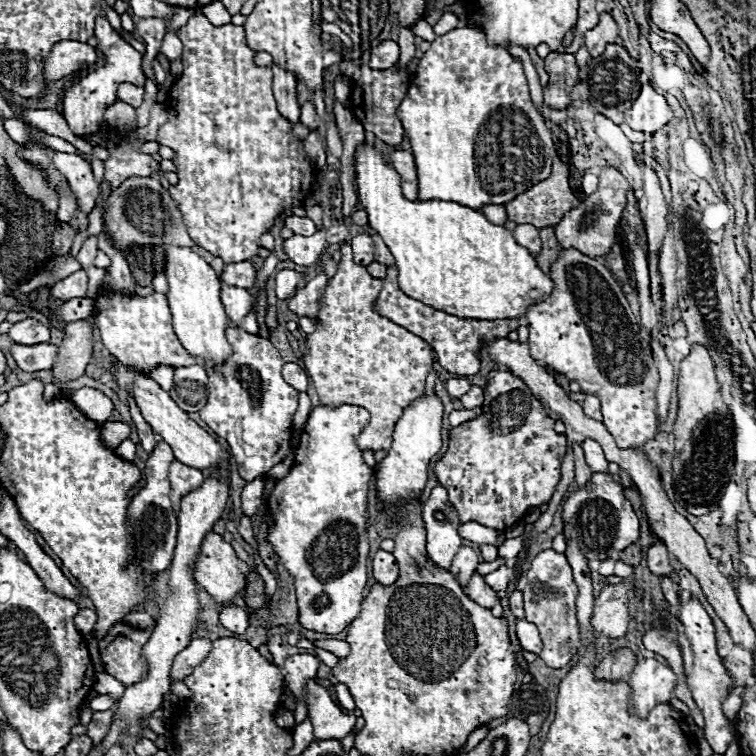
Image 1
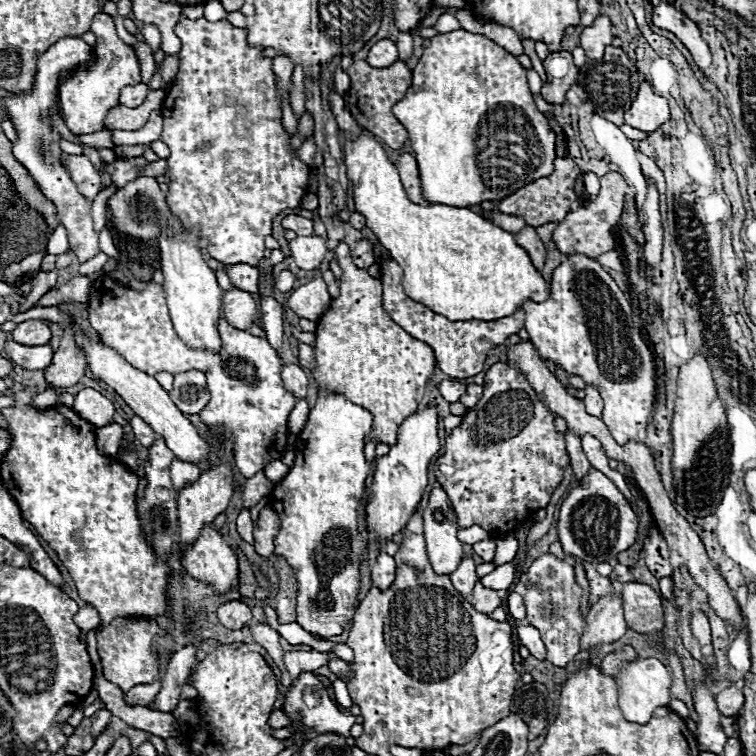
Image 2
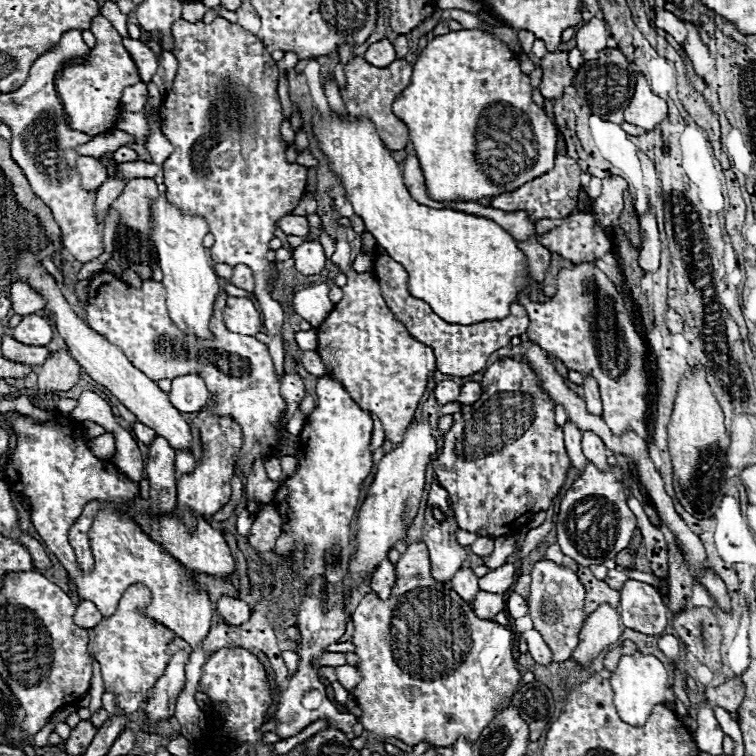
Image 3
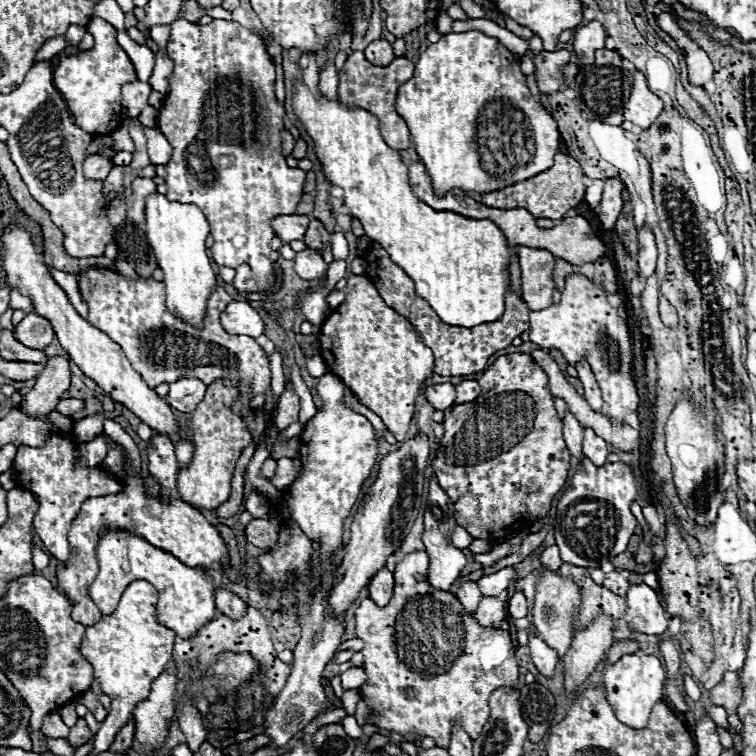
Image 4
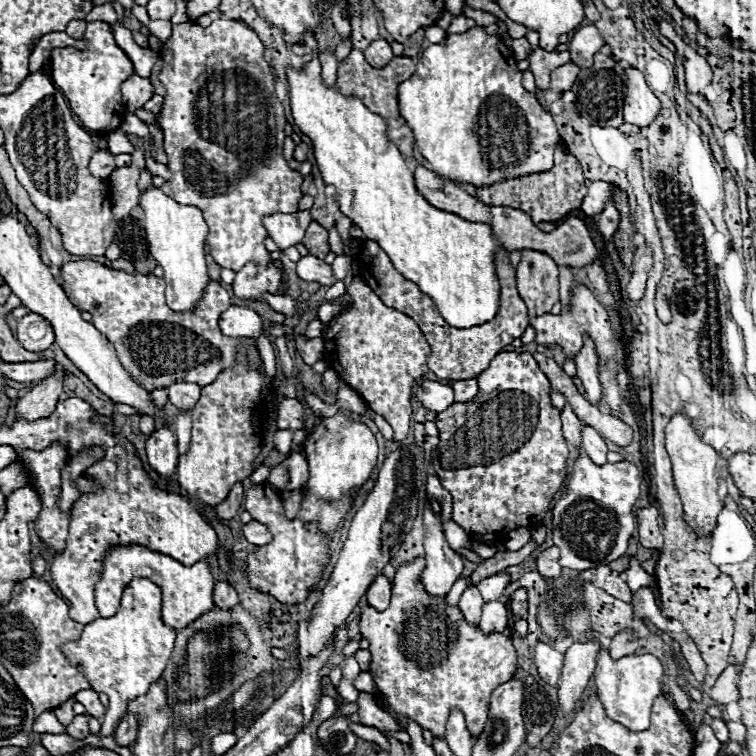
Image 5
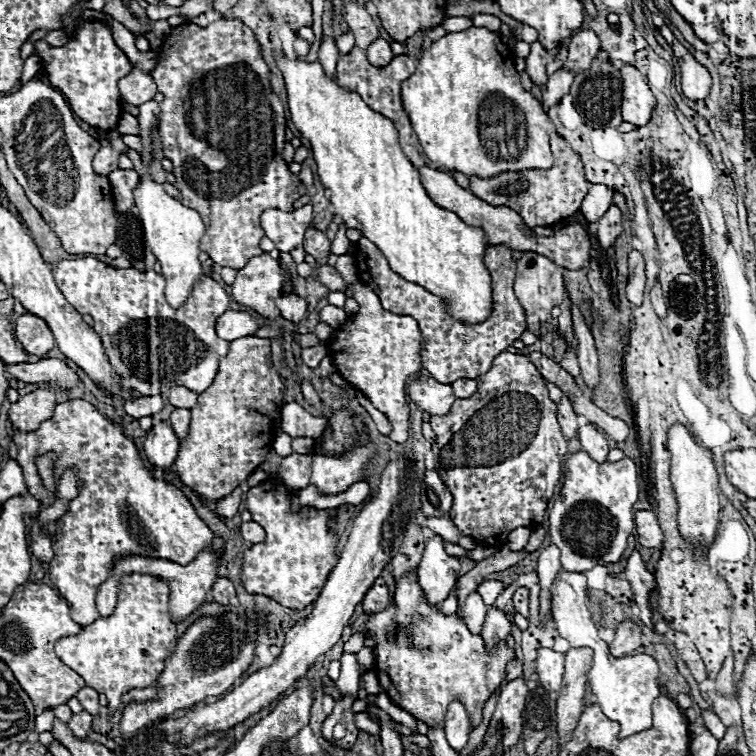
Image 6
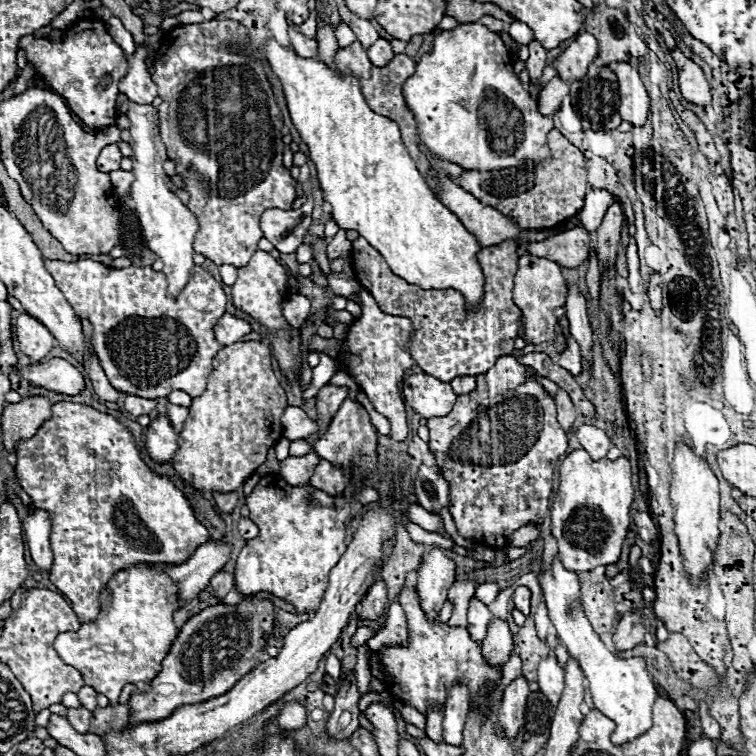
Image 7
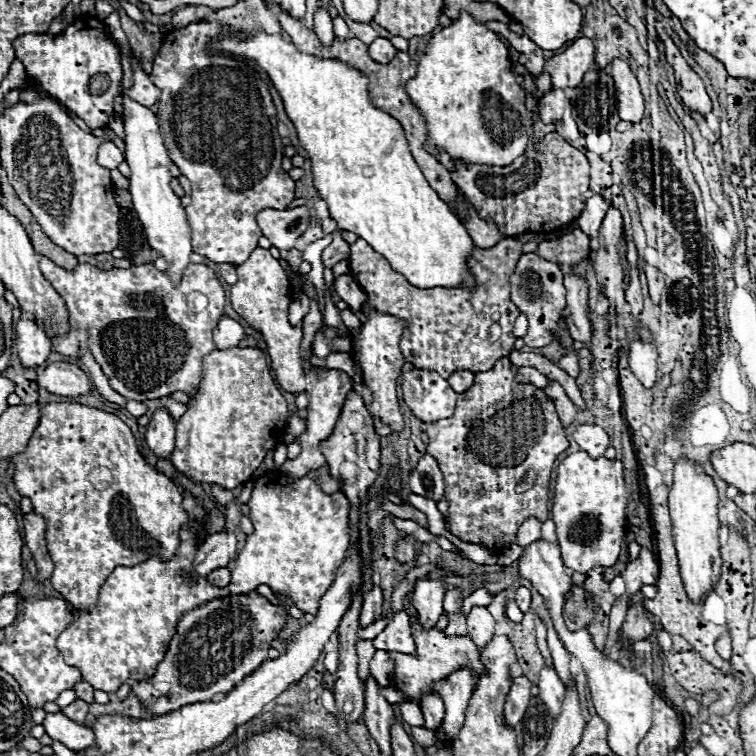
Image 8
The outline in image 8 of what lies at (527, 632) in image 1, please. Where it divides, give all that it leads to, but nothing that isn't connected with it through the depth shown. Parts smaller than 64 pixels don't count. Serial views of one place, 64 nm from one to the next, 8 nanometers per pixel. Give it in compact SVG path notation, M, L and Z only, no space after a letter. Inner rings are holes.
M542 668L538 688L540 688L540 700L544 702L548 714L550 714L552 718L558 718L558 716L560 716L560 710L562 710L562 702L564 702L566 688L564 688L562 680L558 678L556 670L552 670L552 668Z

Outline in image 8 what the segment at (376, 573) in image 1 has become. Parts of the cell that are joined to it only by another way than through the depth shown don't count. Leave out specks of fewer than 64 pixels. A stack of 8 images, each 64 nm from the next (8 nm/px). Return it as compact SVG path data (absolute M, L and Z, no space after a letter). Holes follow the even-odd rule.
M374 586L374 590L370 590L370 594L366 594L364 598L362 612L360 612L360 628L370 626L380 616L382 616L382 588Z

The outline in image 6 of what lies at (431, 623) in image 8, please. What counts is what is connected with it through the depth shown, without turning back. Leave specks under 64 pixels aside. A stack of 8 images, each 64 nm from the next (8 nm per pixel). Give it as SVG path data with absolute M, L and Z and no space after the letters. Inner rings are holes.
M440 536L430 538L426 542L424 558L416 570L418 584L430 606L438 606L448 598L450 590L458 580L458 570L460 570L460 562L458 558L446 554L442 546L442 538Z

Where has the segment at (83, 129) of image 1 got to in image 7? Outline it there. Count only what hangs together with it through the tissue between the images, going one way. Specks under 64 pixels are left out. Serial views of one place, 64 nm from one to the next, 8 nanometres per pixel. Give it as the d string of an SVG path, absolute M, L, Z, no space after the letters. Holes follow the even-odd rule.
M82 18L78 20L60 42L48 38L36 38L32 34L22 36L18 48L26 52L28 64L42 76L46 88L62 96L68 108L90 128L108 128L116 122L116 96L118 82L128 72L128 62L122 48L106 32L102 20Z

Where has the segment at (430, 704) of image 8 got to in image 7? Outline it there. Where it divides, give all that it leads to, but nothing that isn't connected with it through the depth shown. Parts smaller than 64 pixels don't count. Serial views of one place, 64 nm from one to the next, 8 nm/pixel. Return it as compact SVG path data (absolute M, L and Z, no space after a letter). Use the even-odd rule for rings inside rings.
M428 710L426 712L426 734L434 742L442 742L442 710Z

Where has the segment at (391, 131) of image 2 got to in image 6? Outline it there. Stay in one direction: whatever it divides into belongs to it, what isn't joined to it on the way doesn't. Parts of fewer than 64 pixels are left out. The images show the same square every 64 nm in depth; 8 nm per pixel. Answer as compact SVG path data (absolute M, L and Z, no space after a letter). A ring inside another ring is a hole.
M354 46L348 54L340 54L338 58L338 82L340 86L344 86L346 90L354 90L358 92L364 102L378 114L390 118L396 126L396 130L400 132L400 146L404 150L404 154L412 160L412 164L416 168L422 168L424 166L424 160L420 160L420 152L418 152L418 138L414 136L414 128L410 124L410 118L408 114L404 112L404 106L402 106L402 100L400 100L400 84L410 78L416 70L416 60L410 58L410 56L396 56L392 58L392 62L388 66L382 66L382 68L374 68L368 60L366 60L366 52L358 46Z

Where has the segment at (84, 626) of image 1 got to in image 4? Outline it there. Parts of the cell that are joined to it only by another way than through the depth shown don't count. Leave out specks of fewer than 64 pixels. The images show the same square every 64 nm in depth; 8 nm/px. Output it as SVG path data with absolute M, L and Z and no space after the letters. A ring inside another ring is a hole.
M108 438L108 454L104 462L100 464L100 470L110 474L122 490L118 494L100 496L100 498L86 498L80 506L80 512L76 514L72 528L68 532L70 542L70 558L66 562L60 562L56 568L58 588L72 600L72 618L84 626L92 626L102 618L100 610L88 596L88 586L94 582L98 574L98 560L96 560L96 546L100 536L106 530L124 530L128 534L140 536L152 546L176 556L186 566L204 566L210 568L212 564L224 564L228 562L228 552L224 546L222 536L218 530L188 502L182 502L180 498L154 498L146 494L146 486L140 474L130 476L126 472L126 452L120 444Z

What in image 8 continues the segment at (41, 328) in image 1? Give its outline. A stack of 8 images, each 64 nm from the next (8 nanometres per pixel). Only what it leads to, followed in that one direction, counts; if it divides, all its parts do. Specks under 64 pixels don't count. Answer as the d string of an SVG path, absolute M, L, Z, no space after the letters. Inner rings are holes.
M20 320L16 324L16 352L24 368L42 366L48 360L50 350L50 340L34 320Z

